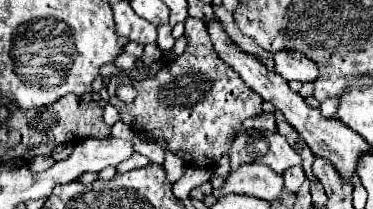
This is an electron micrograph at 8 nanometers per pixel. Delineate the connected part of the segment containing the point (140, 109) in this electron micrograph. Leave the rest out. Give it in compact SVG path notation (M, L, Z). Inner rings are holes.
M188 16L184 36L188 40L184 54L176 60L164 62L154 76L144 80L132 80L124 74L112 76L108 84L110 104L118 108L122 120L132 130L146 130L154 140L164 138L168 148L178 154L186 166L212 170L220 158L228 154L242 122L262 114L262 96L250 90L216 54L206 24L200 18ZM120 84L136 88L134 102L122 102L116 96L116 88Z

